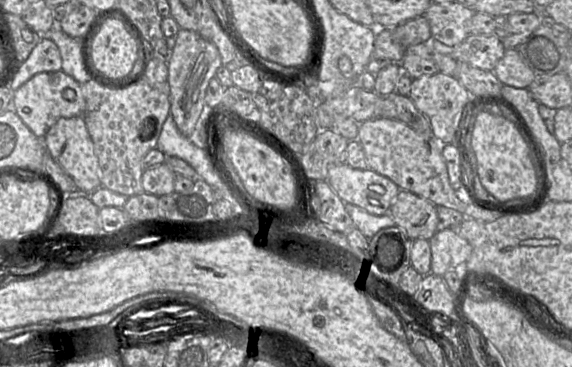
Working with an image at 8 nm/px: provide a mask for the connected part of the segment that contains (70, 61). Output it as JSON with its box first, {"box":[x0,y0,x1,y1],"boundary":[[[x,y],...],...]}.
{"box":[43,24,91,84],"boundary":[[[57,24],[50,30],[48,35],[43,36],[48,36],[57,45],[62,59],[61,70],[64,73],[74,78],[79,84],[84,84],[91,79],[83,64],[82,36],[80,38],[70,37],[59,29]]]}

